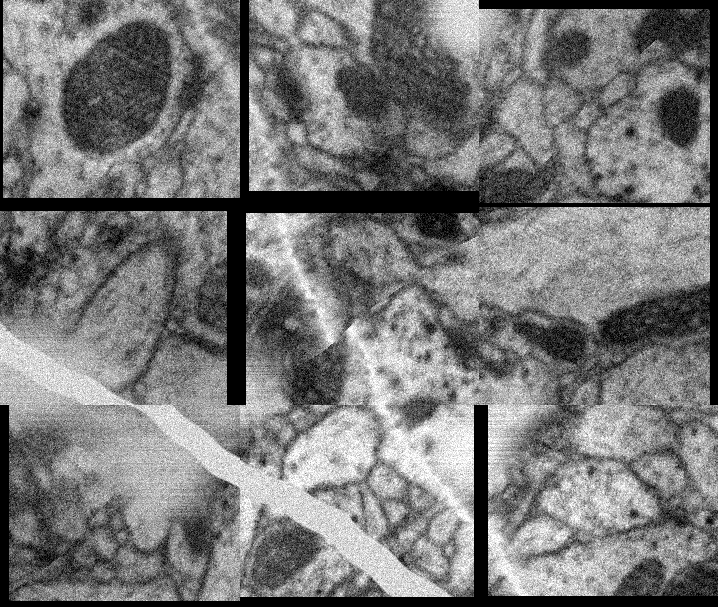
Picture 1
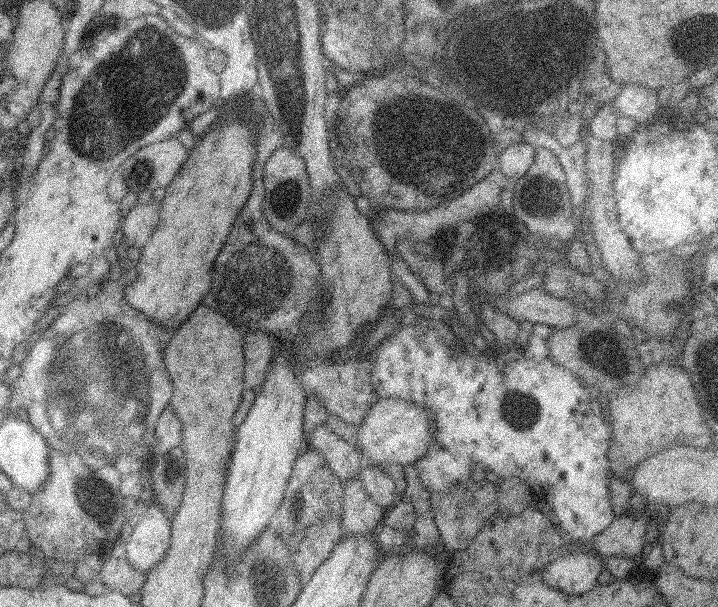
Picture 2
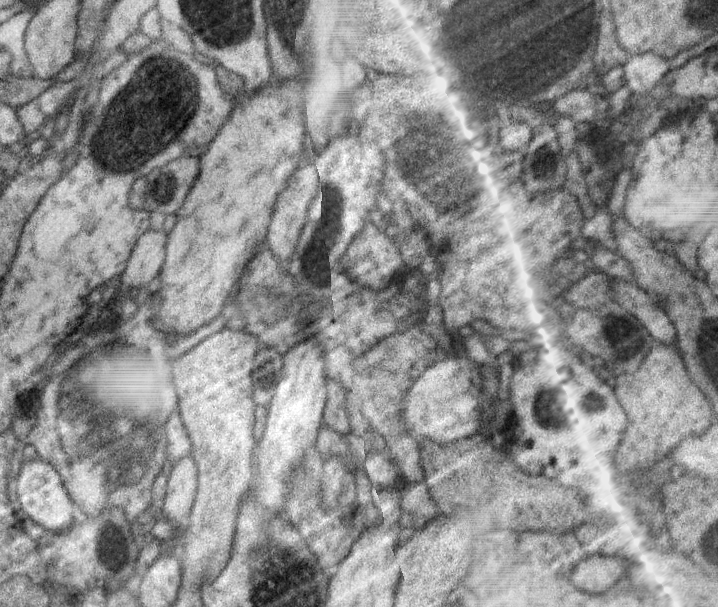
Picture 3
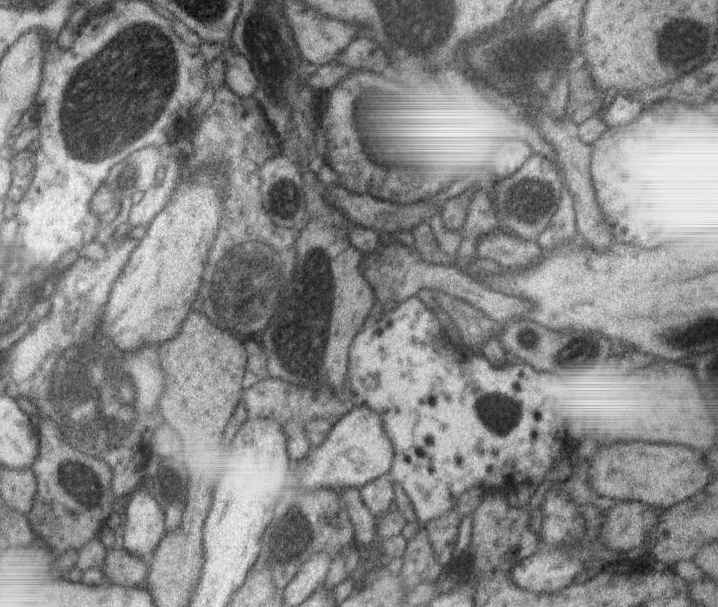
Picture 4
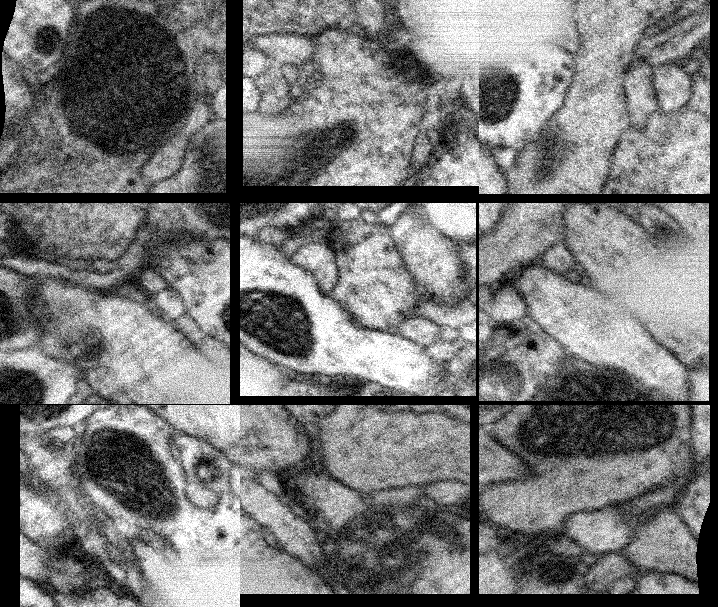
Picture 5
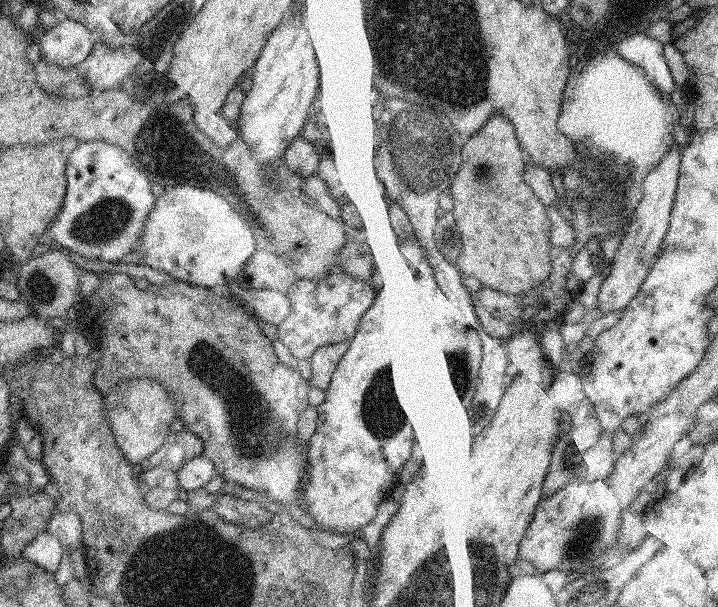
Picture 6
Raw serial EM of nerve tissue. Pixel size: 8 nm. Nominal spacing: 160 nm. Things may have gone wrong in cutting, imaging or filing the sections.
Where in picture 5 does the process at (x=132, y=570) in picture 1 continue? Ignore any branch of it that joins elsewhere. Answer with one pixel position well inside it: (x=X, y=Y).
(x=611, y=567)

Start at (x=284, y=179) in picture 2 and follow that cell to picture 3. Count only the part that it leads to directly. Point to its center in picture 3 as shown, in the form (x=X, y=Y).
(x=290, y=214)

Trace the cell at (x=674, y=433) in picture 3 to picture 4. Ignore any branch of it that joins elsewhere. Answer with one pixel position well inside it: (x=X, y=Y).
(x=666, y=396)

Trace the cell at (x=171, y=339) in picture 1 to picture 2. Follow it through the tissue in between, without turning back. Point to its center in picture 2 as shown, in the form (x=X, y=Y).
(x=205, y=359)

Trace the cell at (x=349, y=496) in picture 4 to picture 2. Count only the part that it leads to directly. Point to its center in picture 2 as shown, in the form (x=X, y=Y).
(x=345, y=463)

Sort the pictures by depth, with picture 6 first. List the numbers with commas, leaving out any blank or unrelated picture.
6, 5, 3, 2, 4, 1

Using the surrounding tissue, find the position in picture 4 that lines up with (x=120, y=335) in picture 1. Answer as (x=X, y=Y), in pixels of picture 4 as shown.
(x=131, y=321)

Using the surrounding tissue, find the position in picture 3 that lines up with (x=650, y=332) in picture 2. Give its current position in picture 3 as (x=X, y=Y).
(x=642, y=310)

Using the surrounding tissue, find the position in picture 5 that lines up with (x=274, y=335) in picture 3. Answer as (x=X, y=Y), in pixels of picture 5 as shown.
(x=351, y=388)

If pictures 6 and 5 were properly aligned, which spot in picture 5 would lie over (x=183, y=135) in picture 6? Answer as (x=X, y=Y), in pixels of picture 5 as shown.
(x=565, y=172)

